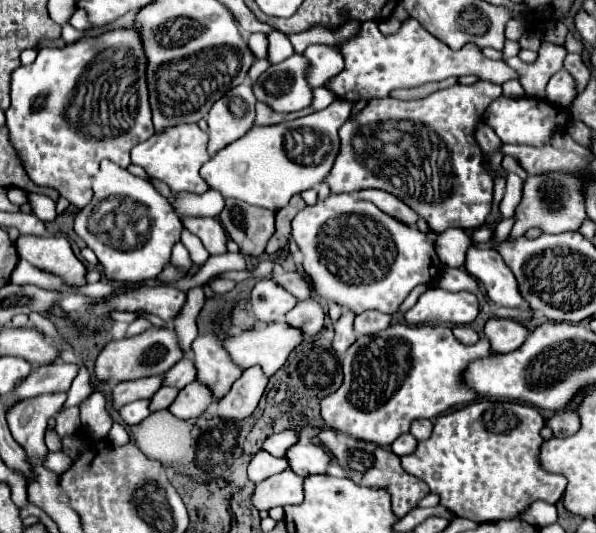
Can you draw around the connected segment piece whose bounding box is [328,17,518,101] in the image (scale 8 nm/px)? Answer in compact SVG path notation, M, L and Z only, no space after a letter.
M406 19L396 35L384 37L378 31L376 21L364 21L360 33L354 39L348 39L340 45L346 67L334 79L330 79L328 89L348 101L364 99L370 101L374 97L388 97L392 89L412 89L426 85L430 81L444 81L448 77L474 75L482 81L490 83L506 83L510 79L518 79L518 73L508 67L504 61L492 61L482 55L482 51L474 43L466 43L462 49L454 51L434 35L430 35L416 19Z

